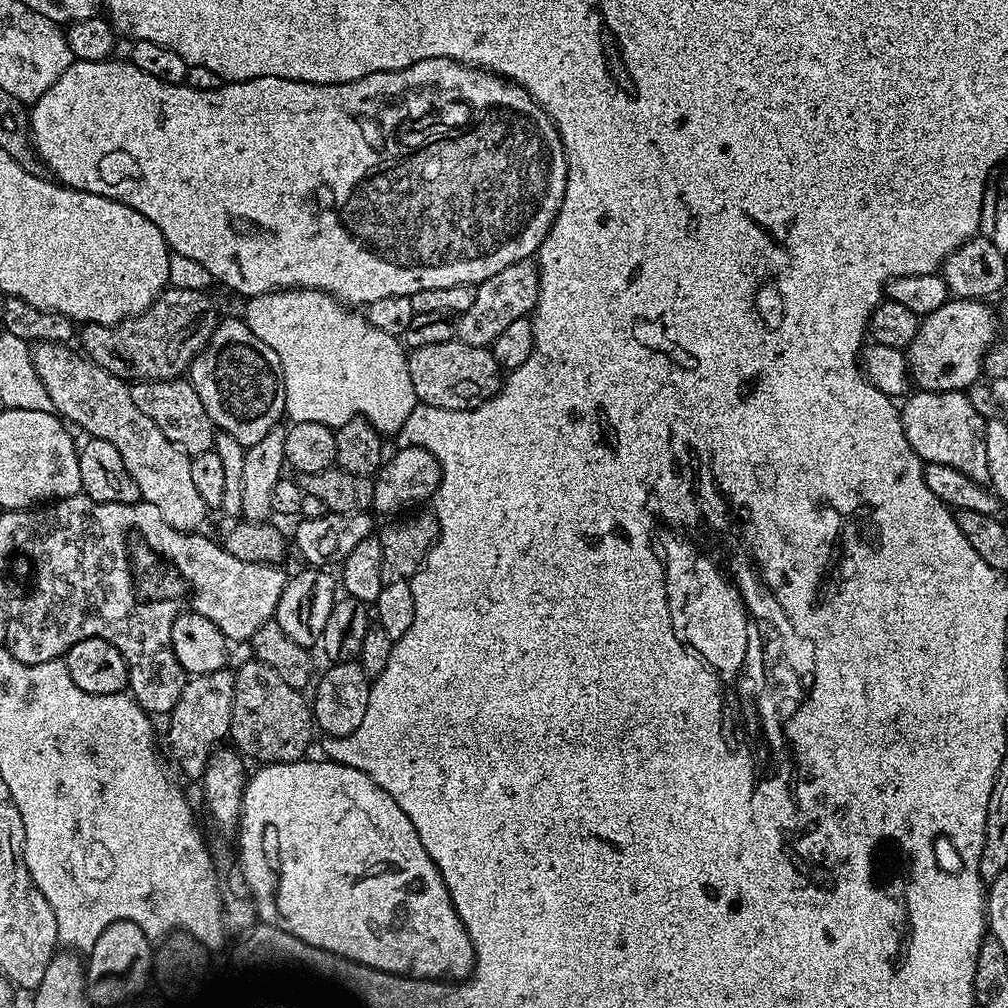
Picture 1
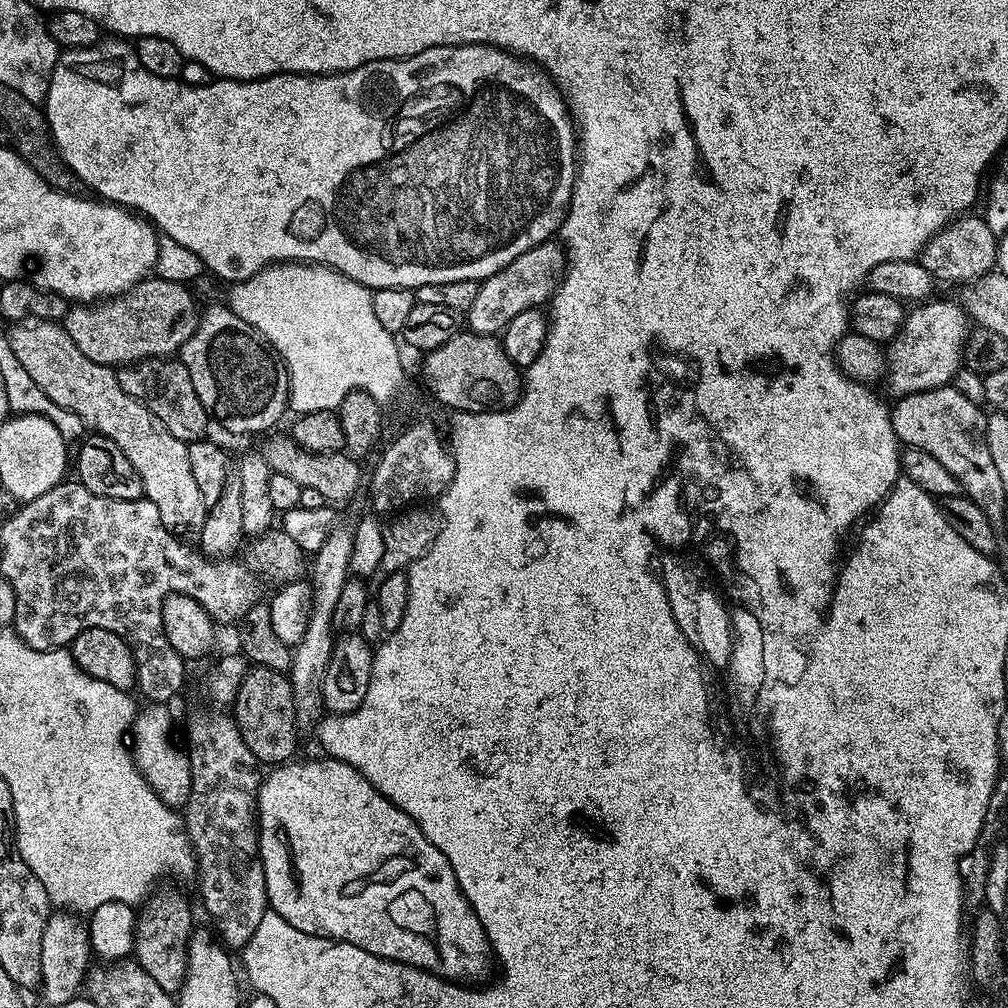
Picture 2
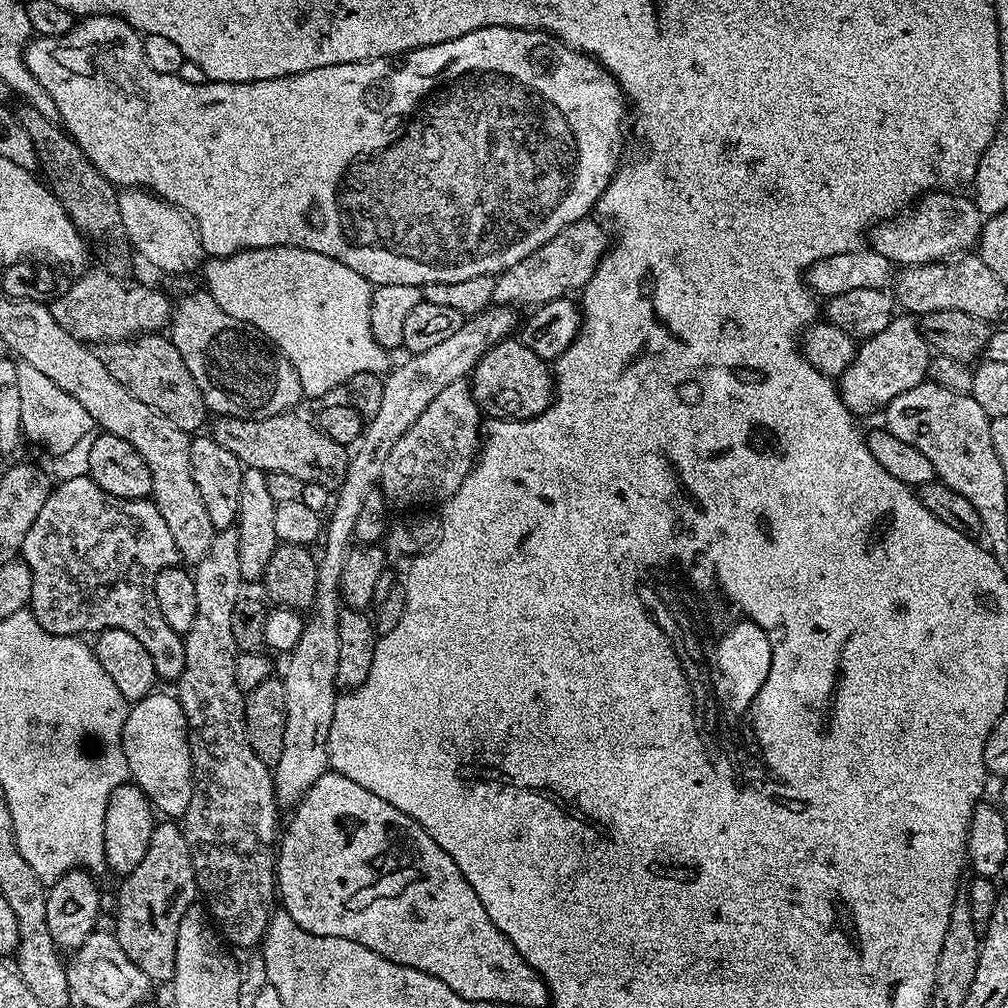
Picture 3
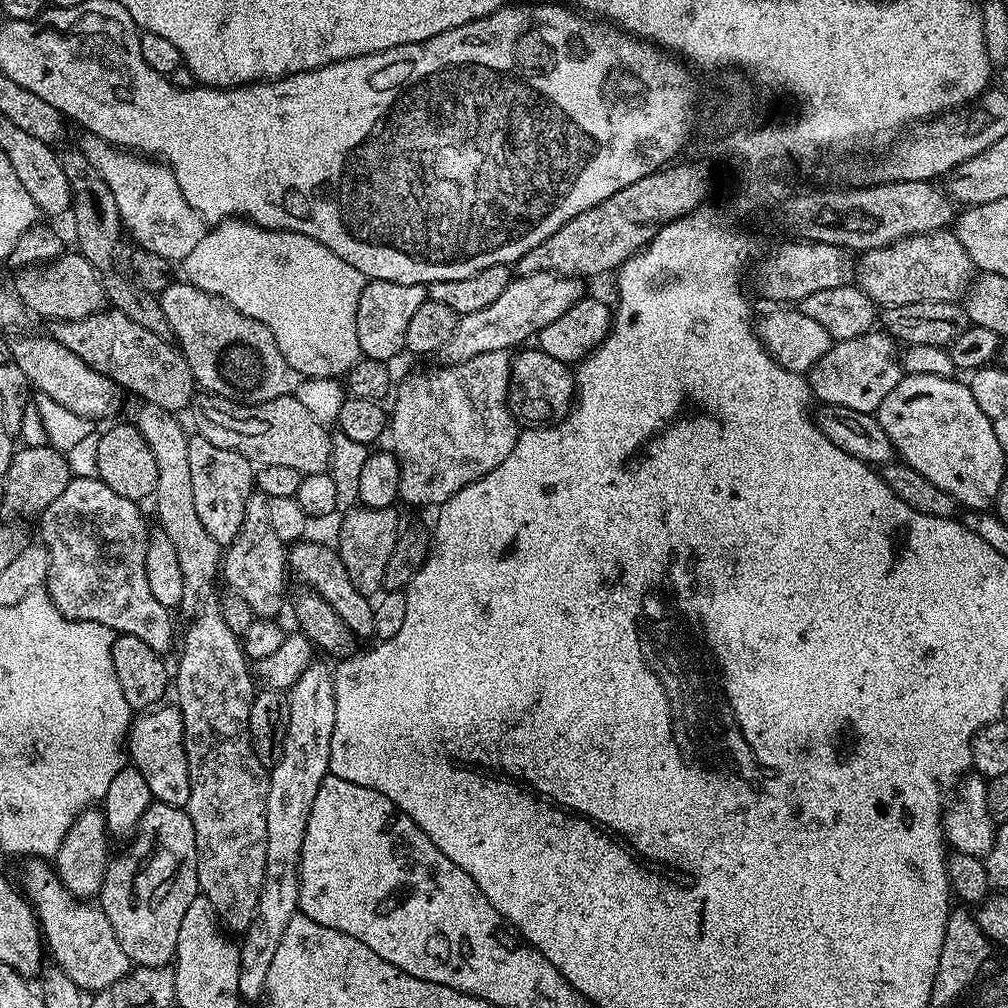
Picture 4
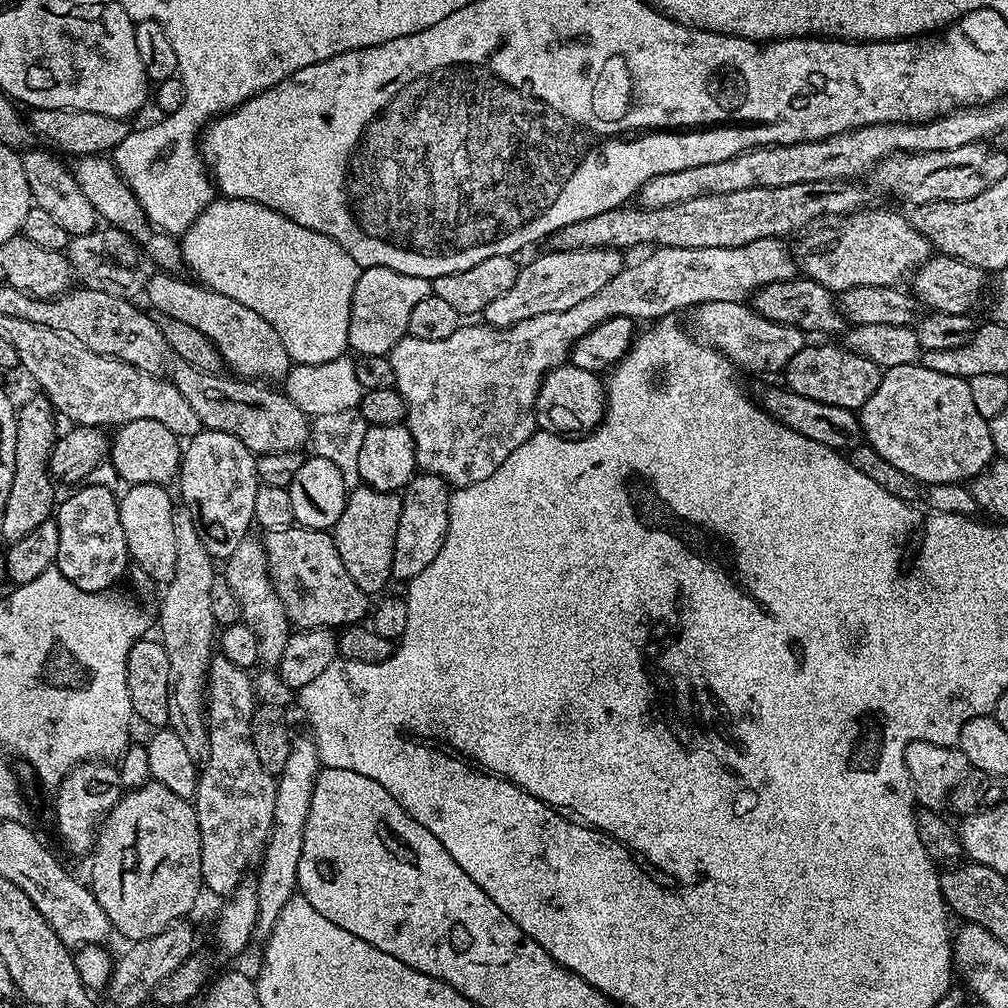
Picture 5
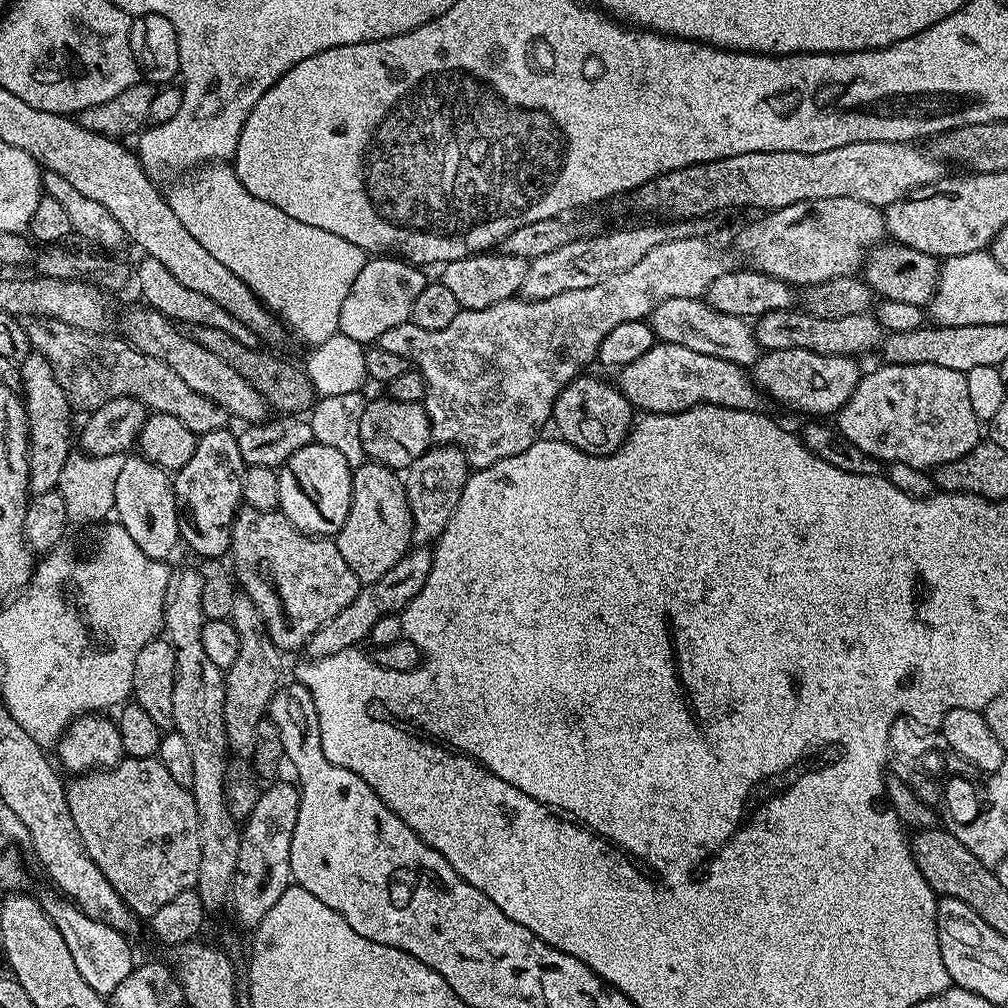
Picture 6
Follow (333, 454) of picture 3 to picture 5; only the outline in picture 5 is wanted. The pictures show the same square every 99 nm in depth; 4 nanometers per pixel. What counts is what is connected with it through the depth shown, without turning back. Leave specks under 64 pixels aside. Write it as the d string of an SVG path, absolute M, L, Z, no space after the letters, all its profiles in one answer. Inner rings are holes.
M173 359L170 372L171 368L172 385L186 394L186 402L190 402L204 428L234 434L254 454L294 452L309 443L309 417L283 391L275 392L272 389L275 387L232 374L215 376L217 373L212 370L199 372L185 360Z

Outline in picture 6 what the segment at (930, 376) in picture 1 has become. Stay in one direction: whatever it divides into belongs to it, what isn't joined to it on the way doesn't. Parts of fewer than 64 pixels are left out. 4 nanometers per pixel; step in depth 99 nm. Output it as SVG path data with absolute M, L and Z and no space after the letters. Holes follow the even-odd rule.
M791 348L765 351L751 365L750 375L756 387L772 400L774 398L790 408L801 408L812 418L828 418L828 415L839 413L850 394L854 394L862 375L862 368L856 364L857 361L850 356L827 356L814 354L814 350Z

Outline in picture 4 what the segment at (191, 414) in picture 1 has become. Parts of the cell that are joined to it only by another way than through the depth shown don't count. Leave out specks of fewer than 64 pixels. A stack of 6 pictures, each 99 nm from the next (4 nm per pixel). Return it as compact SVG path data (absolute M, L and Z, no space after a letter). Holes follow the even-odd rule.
M101 310L92 316L77 320L53 320L50 324L50 335L70 354L78 354L82 362L86 362L103 376L120 385L121 389L141 396L145 404L153 404L163 412L180 414L184 407L193 403L198 392L196 379L192 377L190 366L183 352L175 343L158 338L158 334L150 334L138 322L130 322L126 314L115 310Z

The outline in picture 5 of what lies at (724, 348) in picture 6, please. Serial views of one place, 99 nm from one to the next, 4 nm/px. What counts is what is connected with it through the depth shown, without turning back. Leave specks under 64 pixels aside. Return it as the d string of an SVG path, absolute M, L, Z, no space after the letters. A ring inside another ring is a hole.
M710 301L693 307L690 315L693 328L691 331L695 339L718 349L740 370L745 368L748 372L783 373L790 358L794 358L798 350L806 347L805 333L799 328L762 318L762 314L756 311L755 307L744 302Z

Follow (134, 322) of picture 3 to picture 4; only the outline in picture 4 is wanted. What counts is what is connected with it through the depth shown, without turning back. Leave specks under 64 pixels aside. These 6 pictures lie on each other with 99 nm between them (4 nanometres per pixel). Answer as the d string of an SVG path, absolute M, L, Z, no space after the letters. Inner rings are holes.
M76 250L65 251L63 256L59 256L54 261L38 264L30 268L19 269L15 273L15 276L16 285L14 285L14 291L16 296L22 301L24 307L28 309L33 317L41 316L45 322L86 318L87 316L92 316L95 312L101 311L106 304L104 298L104 281L101 273L85 256Z

